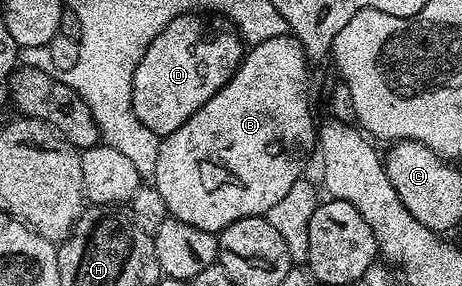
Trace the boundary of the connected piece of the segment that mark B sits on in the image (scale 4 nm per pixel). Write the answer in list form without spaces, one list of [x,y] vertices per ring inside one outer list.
[[[296,36],[276,37],[254,45],[242,56],[241,65],[233,72],[233,78],[218,93],[211,95],[211,99],[207,99],[207,103],[203,103],[203,107],[199,107],[199,111],[195,111],[195,115],[191,115],[191,119],[187,119],[187,123],[183,123],[183,127],[171,131],[166,137],[161,138],[151,183],[157,188],[159,195],[163,195],[163,203],[167,207],[169,216],[179,219],[183,223],[191,223],[191,227],[199,227],[208,233],[218,234],[231,223],[244,217],[268,215],[271,207],[275,207],[275,203],[279,203],[279,199],[283,199],[283,195],[287,195],[287,191],[291,191],[291,187],[295,187],[295,183],[302,180],[301,168],[304,167],[305,160],[314,152],[318,130],[315,121],[313,125],[313,109],[309,106],[308,67],[310,68],[305,52]]]

